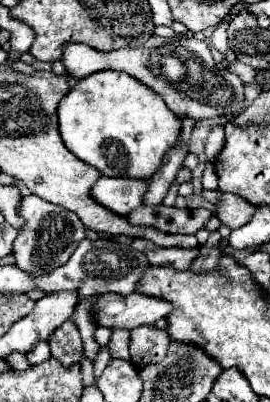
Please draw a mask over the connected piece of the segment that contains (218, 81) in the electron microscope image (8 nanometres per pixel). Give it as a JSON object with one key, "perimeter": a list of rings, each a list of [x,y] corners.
{"perimeter":[[[151,37],[145,45],[137,49],[119,49],[119,51],[97,51],[83,43],[67,43],[63,45],[61,63],[65,71],[75,77],[87,77],[97,71],[115,69],[125,71],[143,85],[151,87],[157,95],[163,97],[167,107],[177,117],[235,117],[243,109],[243,83],[237,75],[227,69],[217,69],[211,57],[211,49],[205,41],[187,39],[187,37]]]}

